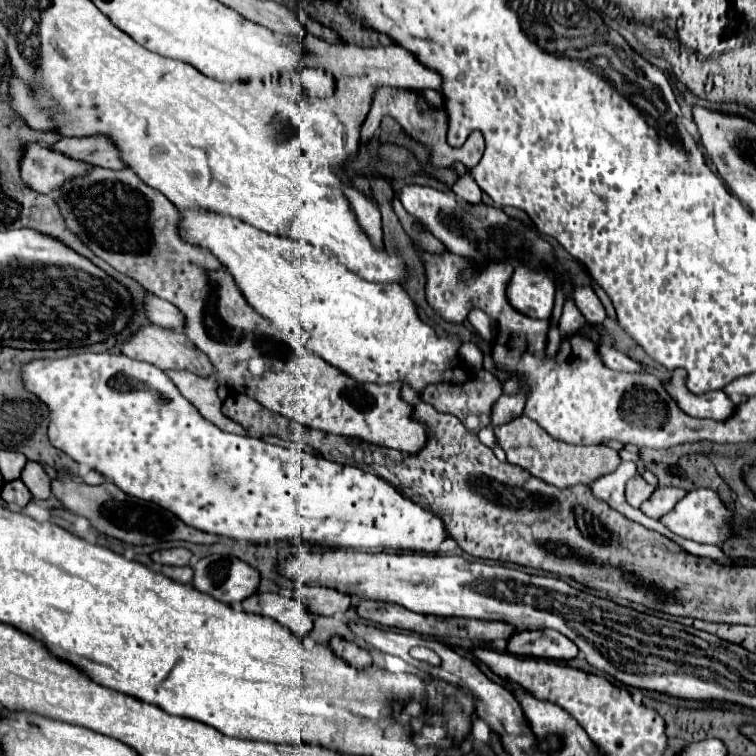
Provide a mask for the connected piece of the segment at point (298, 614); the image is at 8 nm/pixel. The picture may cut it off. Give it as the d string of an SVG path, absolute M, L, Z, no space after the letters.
M254 593L242 601L244 611L258 613L276 619L280 625L288 627L298 637L304 637L312 629L312 617L300 601L282 597L278 593Z

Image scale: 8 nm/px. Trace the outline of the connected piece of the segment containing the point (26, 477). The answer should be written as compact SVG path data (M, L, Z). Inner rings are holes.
M28 461L28 465L24 465L24 473L20 475L20 479L34 497L38 499L50 497L50 477L44 473L40 465L36 465L36 461Z

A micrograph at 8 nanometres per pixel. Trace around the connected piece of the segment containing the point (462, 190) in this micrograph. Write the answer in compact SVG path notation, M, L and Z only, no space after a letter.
M469 173L457 180L457 183L454 184L454 191L460 193L462 197L466 197L472 203L480 203L480 199L482 199L480 197L482 191L480 191L480 187L476 185L476 181L472 179L472 175Z

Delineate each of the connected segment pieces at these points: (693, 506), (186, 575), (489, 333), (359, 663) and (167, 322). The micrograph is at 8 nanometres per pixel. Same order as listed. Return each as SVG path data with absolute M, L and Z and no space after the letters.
M702 487L702 489L690 491L670 513L660 517L660 523L664 527L668 527L674 535L680 535L684 539L722 547L726 541L730 541L734 537L732 519L734 519L734 511L720 499L720 495L714 489Z
M186 565L186 567L162 567L162 575L166 577L172 577L174 581L180 581L180 583L190 583L192 581L192 567Z
M474 307L474 309L470 309L470 313L468 313L468 321L470 321L470 325L484 337L484 339L494 339L494 335L496 335L496 329L492 329L492 321L490 321L490 317L482 311L482 309L478 309L478 307Z
M340 635L330 637L330 645L332 645L332 649L334 649L334 653L336 653L338 657L342 657L348 665L352 665L352 667L356 667L356 669L368 667L368 665L372 663L372 657L370 657L370 653L368 653L366 649L358 647L358 645L352 643L352 641L346 641L346 639L340 637Z
M152 295L146 301L146 311L154 325L160 325L160 327L166 327L172 331L184 331L186 321L184 321L184 315L180 311L176 311L176 305Z

